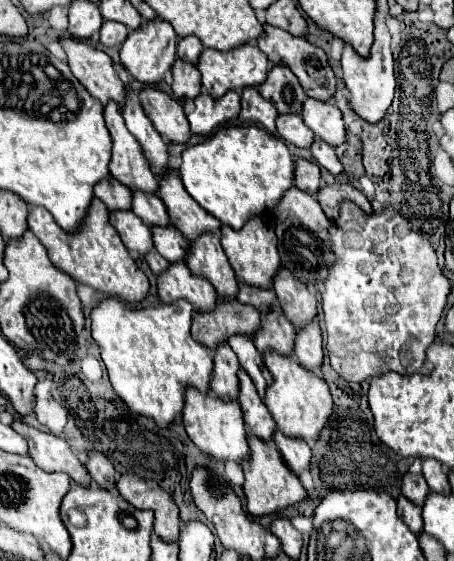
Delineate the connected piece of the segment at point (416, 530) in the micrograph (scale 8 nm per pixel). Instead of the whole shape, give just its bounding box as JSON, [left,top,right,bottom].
[397,496,423,534]

